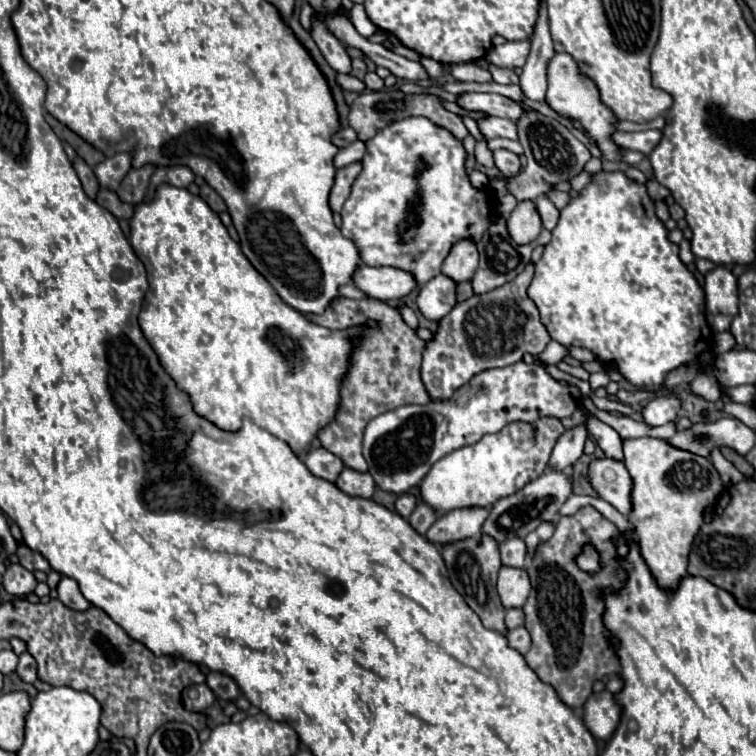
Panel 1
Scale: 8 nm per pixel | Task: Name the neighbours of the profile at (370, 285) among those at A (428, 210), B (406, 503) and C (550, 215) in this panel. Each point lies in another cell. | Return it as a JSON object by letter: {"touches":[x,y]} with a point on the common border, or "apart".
{"A":{"touches":[396,268]},"B":"apart","C":"apart"}

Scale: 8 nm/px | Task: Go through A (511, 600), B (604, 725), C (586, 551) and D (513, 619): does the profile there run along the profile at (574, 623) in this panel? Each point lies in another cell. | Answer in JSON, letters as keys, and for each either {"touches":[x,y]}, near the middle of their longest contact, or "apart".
{"A":{"touches":[530,586]},"B":{"touches":[585,702]},"C":{"touches":[599,555]},"D":{"touches":[524,616]}}

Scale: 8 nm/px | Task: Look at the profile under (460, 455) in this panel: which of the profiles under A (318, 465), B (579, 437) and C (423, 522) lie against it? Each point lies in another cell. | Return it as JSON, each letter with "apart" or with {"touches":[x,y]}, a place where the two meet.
{"A":"apart","B":{"touches":[553,448]},"C":{"touches":[429,506]}}

